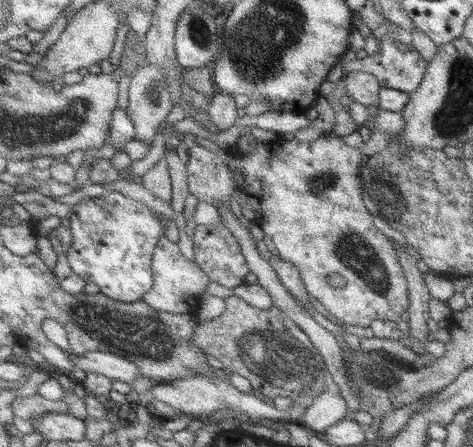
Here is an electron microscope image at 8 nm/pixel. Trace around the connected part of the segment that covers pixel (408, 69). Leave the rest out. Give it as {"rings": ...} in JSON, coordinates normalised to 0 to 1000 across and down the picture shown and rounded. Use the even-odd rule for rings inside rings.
{"rings":[[[814,78],[799,92],[801,110],[767,134],[723,143],[725,157],[789,168],[805,197],[867,210],[882,201],[901,163],[903,139],[886,116]]]}

